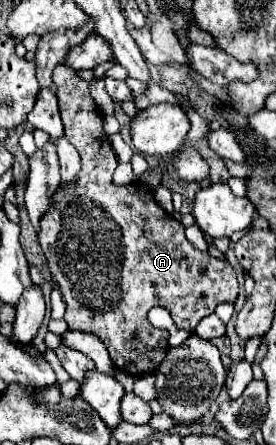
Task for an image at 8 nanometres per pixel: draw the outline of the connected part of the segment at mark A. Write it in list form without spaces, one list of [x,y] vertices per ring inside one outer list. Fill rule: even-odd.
[[[57,66],[53,70],[53,82],[57,84],[64,136],[75,146],[81,159],[79,178],[71,182],[71,186],[59,186],[59,194],[55,202],[51,202],[51,210],[47,210],[39,222],[39,242],[47,258],[47,266],[67,304],[63,318],[69,330],[97,334],[109,350],[117,370],[131,376],[155,372],[167,356],[169,332],[151,326],[147,312],[153,306],[163,306],[169,310],[177,328],[195,332],[201,318],[213,314],[217,304],[237,300],[239,282],[235,278],[235,270],[227,260],[219,260],[209,252],[197,250],[185,238],[185,228],[161,206],[157,206],[151,188],[139,182],[127,186],[113,184],[111,176],[117,166],[117,156],[109,136],[103,130],[103,116],[89,94],[89,82],[81,80],[69,66]]]

